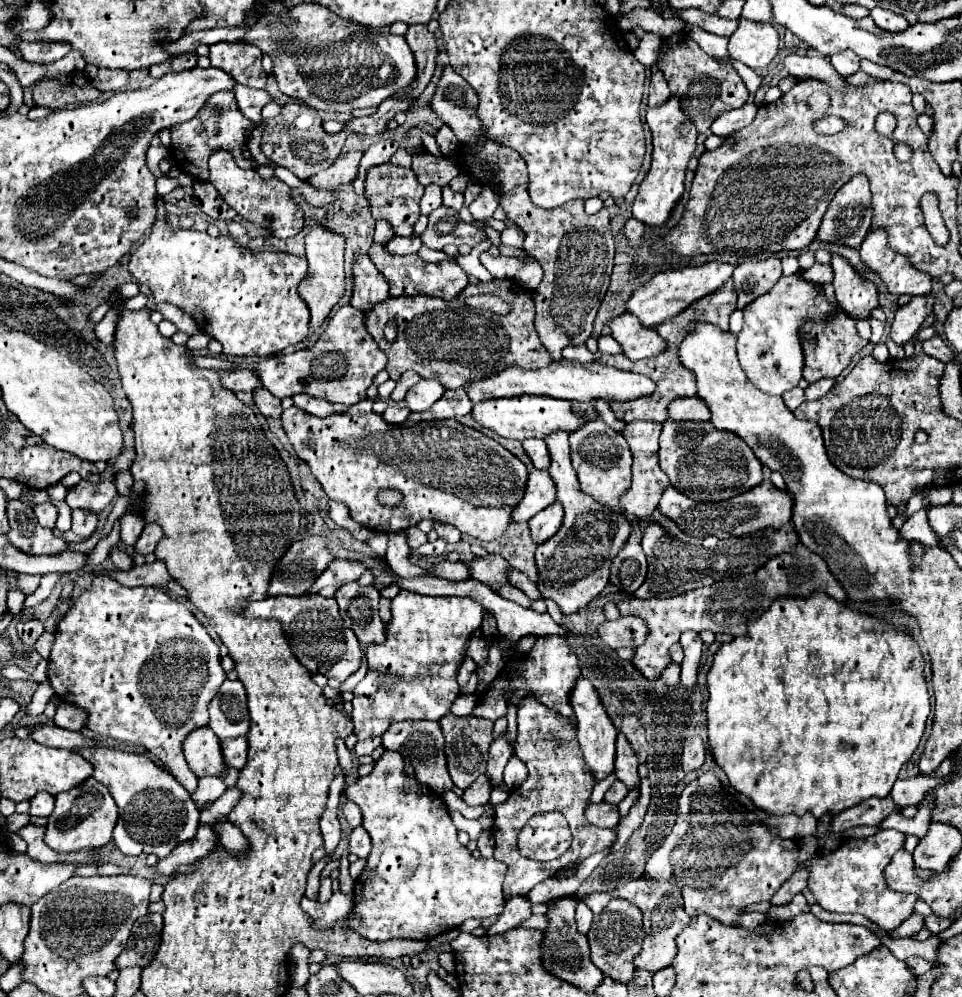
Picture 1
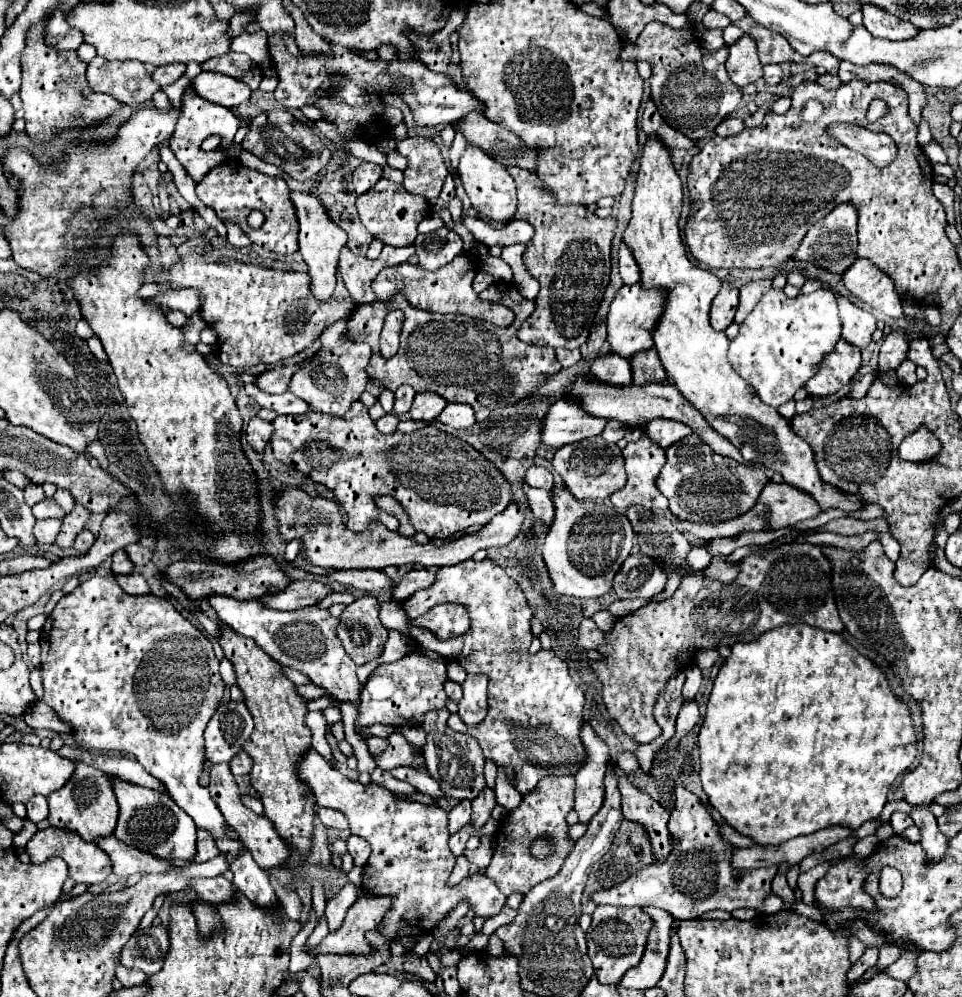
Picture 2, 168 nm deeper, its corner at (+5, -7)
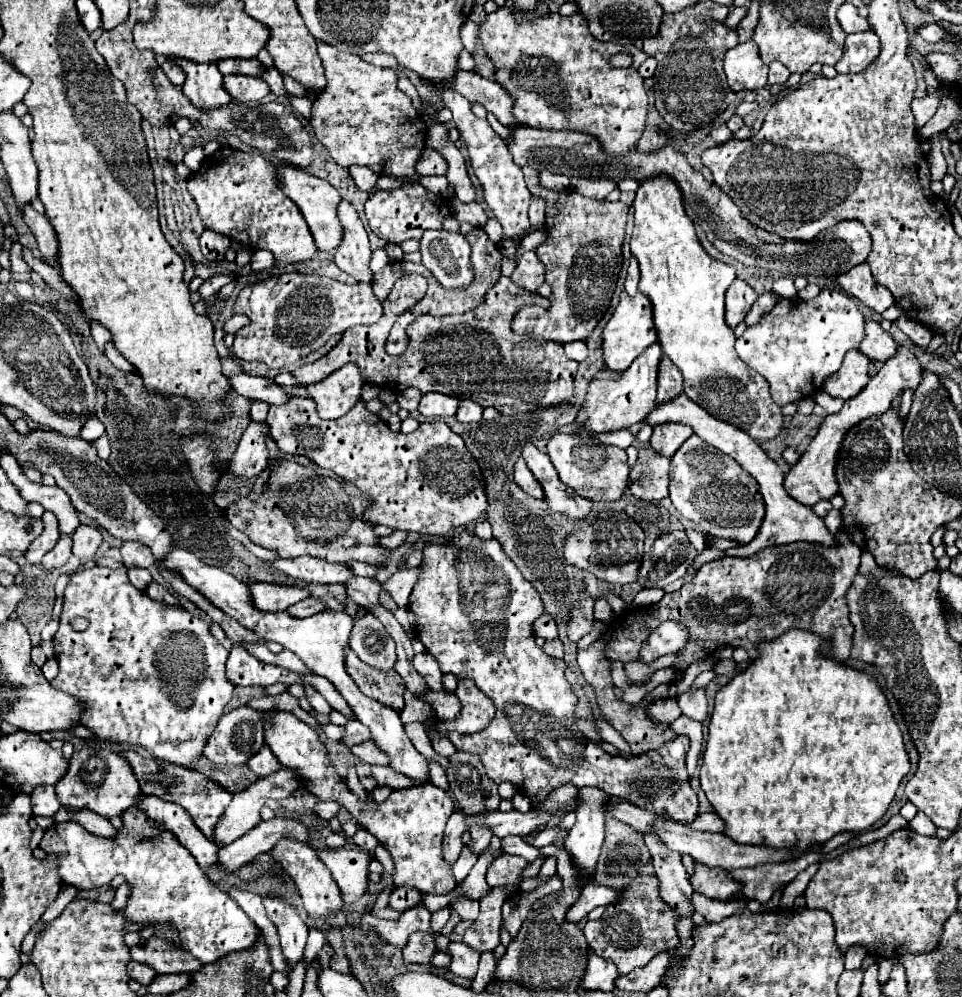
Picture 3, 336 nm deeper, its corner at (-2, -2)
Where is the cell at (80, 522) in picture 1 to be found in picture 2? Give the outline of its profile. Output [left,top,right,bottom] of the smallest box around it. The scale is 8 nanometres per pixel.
[73,530,95,554]

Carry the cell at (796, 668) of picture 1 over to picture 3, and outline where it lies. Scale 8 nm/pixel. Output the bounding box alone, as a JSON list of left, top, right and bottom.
[700,629,910,853]

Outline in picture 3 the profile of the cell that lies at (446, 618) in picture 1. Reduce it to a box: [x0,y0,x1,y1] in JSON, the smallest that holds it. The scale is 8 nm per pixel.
[346,651,406,711]

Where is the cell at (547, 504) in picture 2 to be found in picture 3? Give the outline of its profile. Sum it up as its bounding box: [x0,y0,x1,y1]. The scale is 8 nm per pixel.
[514,459,544,497]

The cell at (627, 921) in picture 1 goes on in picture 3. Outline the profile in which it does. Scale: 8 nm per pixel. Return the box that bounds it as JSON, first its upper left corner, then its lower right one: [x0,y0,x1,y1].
[584,875,678,975]

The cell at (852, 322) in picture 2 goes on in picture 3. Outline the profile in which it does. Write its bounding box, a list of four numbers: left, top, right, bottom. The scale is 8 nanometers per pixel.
[860,319,896,361]

